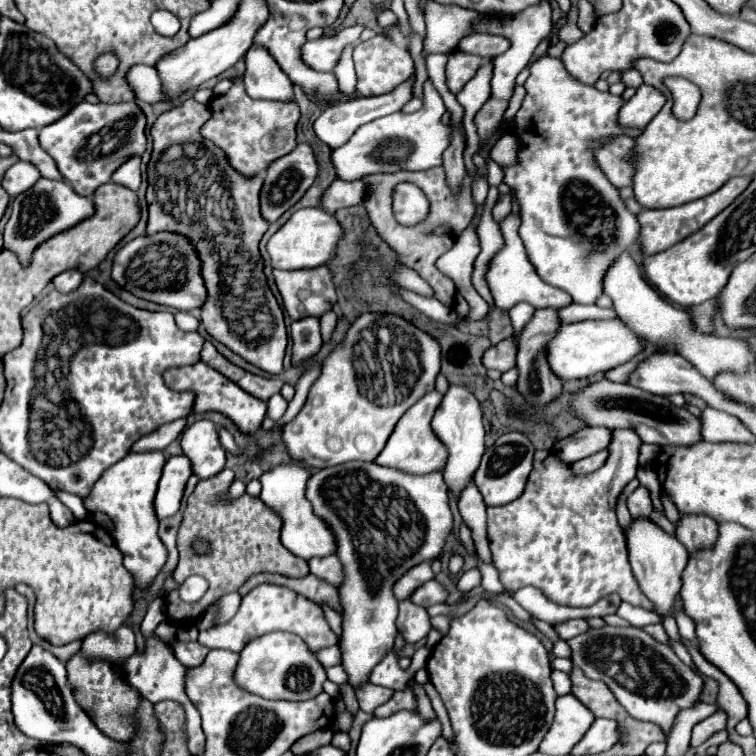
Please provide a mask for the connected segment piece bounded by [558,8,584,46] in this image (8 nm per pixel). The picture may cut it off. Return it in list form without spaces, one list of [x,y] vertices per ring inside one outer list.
[[[572,8],[570,14],[568,14],[568,24],[558,32],[558,38],[560,38],[566,46],[578,42],[578,40],[584,36],[584,32],[576,26],[576,18],[578,18],[578,8]]]

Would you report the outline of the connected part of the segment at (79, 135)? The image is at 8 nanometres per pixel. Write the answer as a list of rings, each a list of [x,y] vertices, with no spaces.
[[[82,102],[66,116],[50,126],[44,126],[38,134],[40,146],[54,158],[60,174],[70,186],[82,194],[92,196],[96,188],[110,182],[112,172],[124,164],[130,156],[140,156],[146,150],[146,118],[136,102],[120,104],[90,104]]]

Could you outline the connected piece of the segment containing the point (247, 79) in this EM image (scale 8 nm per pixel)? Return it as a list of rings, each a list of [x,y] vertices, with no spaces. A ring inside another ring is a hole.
[[[252,44],[252,48],[244,56],[246,72],[244,72],[244,84],[250,98],[262,98],[262,100],[292,100],[292,82],[280,70],[280,64],[272,58],[272,54]]]

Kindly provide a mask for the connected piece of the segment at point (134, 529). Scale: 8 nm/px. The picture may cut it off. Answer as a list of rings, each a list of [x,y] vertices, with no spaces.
[[[144,452],[144,454],[128,454],[120,462],[112,464],[98,482],[92,486],[90,494],[84,498],[84,508],[92,512],[104,512],[108,518],[116,522],[116,546],[124,556],[124,568],[134,578],[132,600],[134,604],[144,600],[148,588],[152,586],[154,578],[162,572],[168,550],[158,536],[158,520],[152,508],[152,500],[156,494],[156,484],[162,474],[166,458],[162,452]]]

